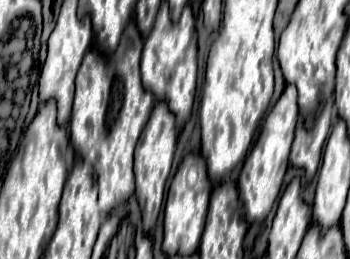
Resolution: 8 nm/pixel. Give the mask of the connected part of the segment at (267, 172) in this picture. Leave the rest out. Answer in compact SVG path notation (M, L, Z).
M286 84L280 98L272 106L272 110L266 114L262 130L260 130L250 154L246 156L242 172L238 176L240 200L244 202L244 218L248 222L262 222L280 194L282 180L284 180L284 174L288 168L288 154L290 154L292 140L294 140L294 128L296 128L298 114L300 112L298 112L298 104L296 104L296 90L294 90L294 86Z

